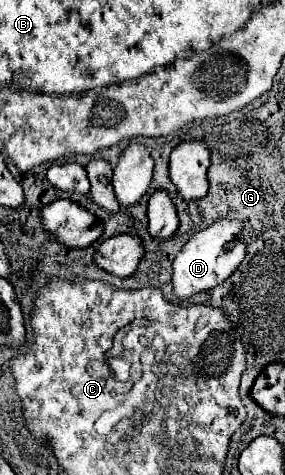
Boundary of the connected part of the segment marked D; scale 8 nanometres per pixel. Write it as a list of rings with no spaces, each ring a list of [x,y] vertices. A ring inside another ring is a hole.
[[[220,220],[212,226],[196,232],[188,244],[182,248],[182,252],[172,262],[172,286],[174,296],[180,300],[188,300],[200,292],[208,292],[228,280],[228,276],[238,268],[238,264],[246,256],[244,242],[238,240],[240,234],[240,222],[232,220]]]

